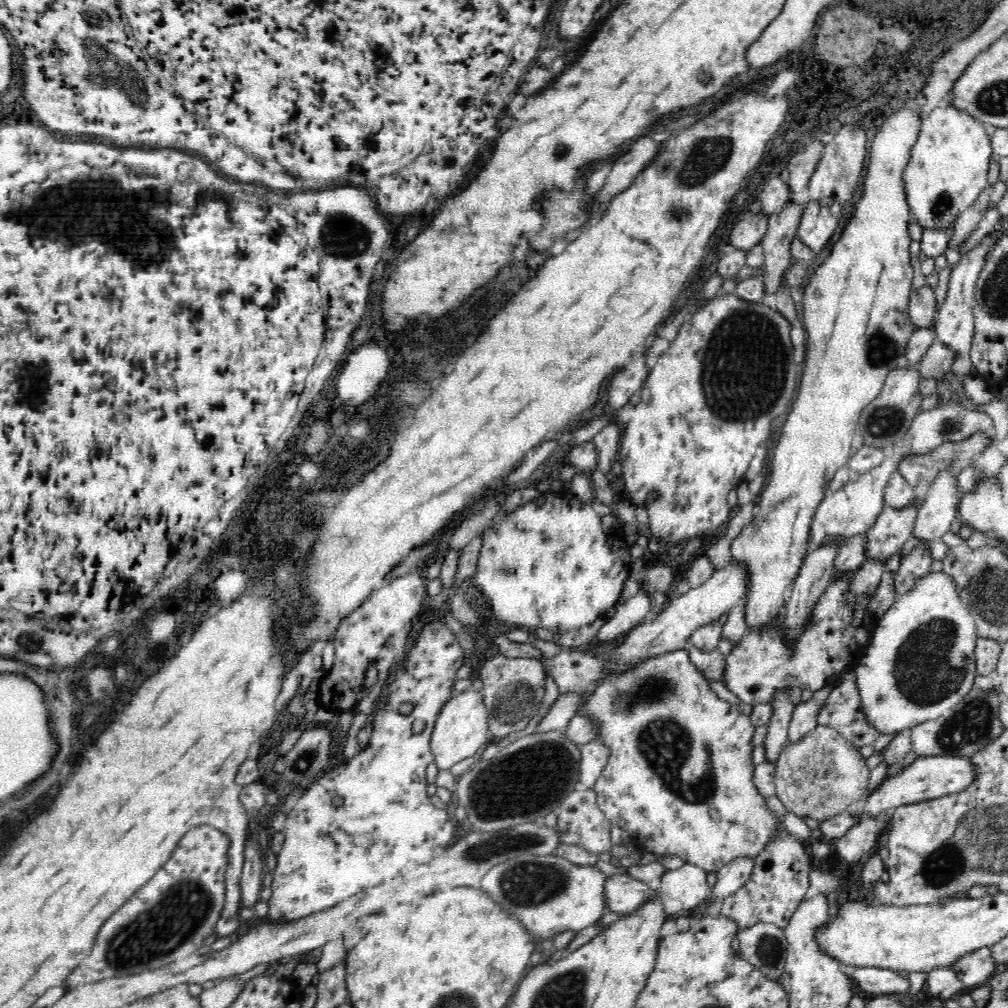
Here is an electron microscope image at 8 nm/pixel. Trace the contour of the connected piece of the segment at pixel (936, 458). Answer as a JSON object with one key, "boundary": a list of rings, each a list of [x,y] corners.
{"boundary":[[[974,432],[960,442],[944,442],[928,454],[906,454],[900,458],[896,473],[908,483],[917,487],[928,485],[940,471],[946,469],[962,470],[990,446],[990,433]]]}

